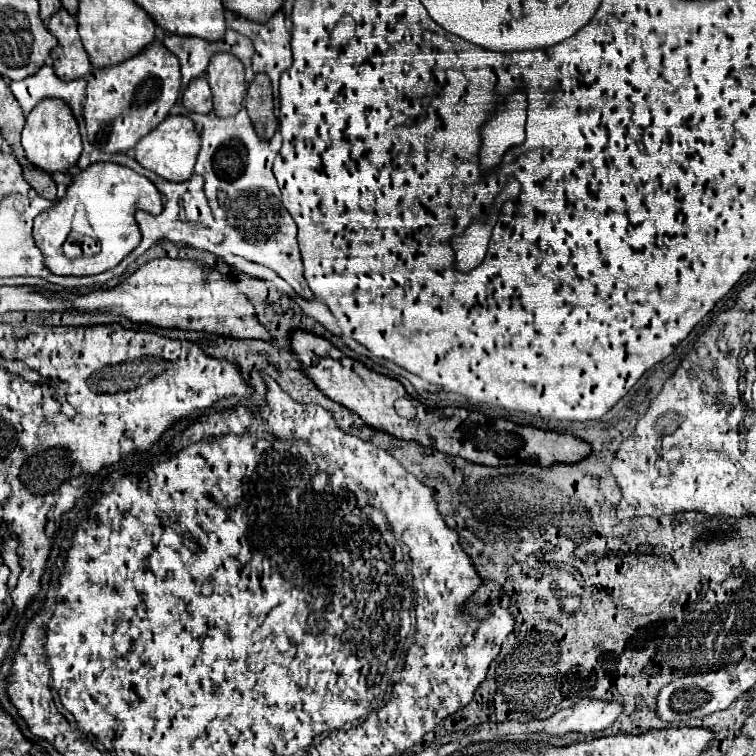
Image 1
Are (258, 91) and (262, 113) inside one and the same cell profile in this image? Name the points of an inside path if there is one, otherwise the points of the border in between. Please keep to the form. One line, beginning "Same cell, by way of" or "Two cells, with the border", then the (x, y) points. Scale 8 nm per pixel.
Same cell, by way of (257, 102)

